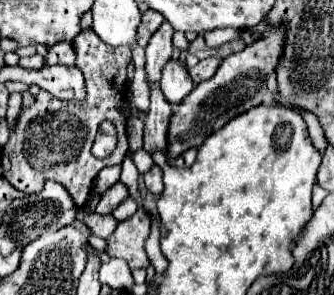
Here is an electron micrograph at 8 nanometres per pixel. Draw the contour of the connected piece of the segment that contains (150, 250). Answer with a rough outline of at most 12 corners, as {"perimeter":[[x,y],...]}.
{"perimeter":[[149,211],[151,231],[145,251],[153,269],[167,267],[167,259],[159,249],[159,225]]}

